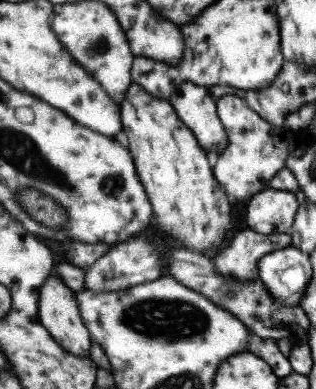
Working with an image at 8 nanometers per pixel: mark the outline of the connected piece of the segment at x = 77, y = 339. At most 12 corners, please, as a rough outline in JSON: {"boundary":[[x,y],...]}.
{"boundary":[[57,272],[41,289],[39,318],[71,353],[91,356],[93,335]]}

